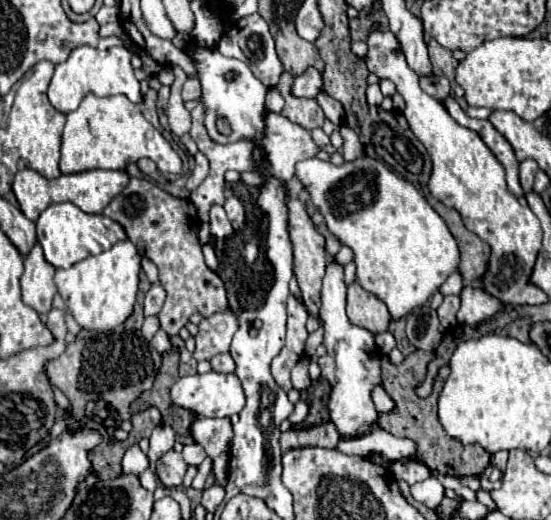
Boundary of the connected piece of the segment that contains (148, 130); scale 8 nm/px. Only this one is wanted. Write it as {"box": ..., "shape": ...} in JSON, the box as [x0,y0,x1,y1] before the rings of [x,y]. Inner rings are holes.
{"box":[61,94,183,174],"shape":[[[93,94],[85,96],[77,110],[67,114],[63,140],[61,140],[61,172],[75,174],[85,170],[125,170],[127,164],[139,158],[151,158],[161,172],[181,174],[183,162],[171,144],[161,136],[161,132],[143,118],[137,104],[127,96],[107,96],[97,98]]]}

